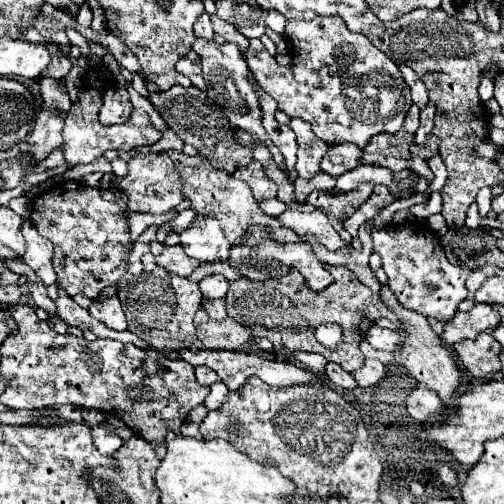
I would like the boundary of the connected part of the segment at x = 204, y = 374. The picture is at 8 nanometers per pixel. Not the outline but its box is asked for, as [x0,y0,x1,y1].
[195,366,219,386]

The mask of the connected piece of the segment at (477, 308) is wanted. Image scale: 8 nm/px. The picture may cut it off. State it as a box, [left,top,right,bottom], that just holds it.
[441,304,499,346]

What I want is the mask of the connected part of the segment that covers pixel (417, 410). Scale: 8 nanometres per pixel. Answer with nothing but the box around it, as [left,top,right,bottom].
[407,383,445,428]

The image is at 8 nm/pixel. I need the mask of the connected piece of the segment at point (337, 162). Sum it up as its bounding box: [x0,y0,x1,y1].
[321,144,363,178]

